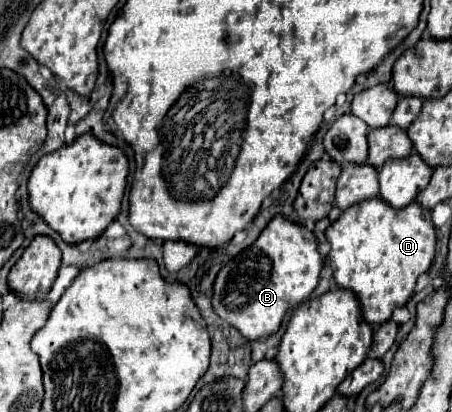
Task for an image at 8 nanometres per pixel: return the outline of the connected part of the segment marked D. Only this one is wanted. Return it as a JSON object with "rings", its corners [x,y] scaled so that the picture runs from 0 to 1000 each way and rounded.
{"rings":[[[823,481],[765,505],[743,539],[721,558],[730,587],[730,650],[752,699],[779,704],[796,738],[805,772],[819,786],[850,786],[872,748],[898,743],[920,704],[920,684],[956,646],[965,617],[965,549],[956,515],[925,490],[894,505],[858,505],[850,485]]]}

